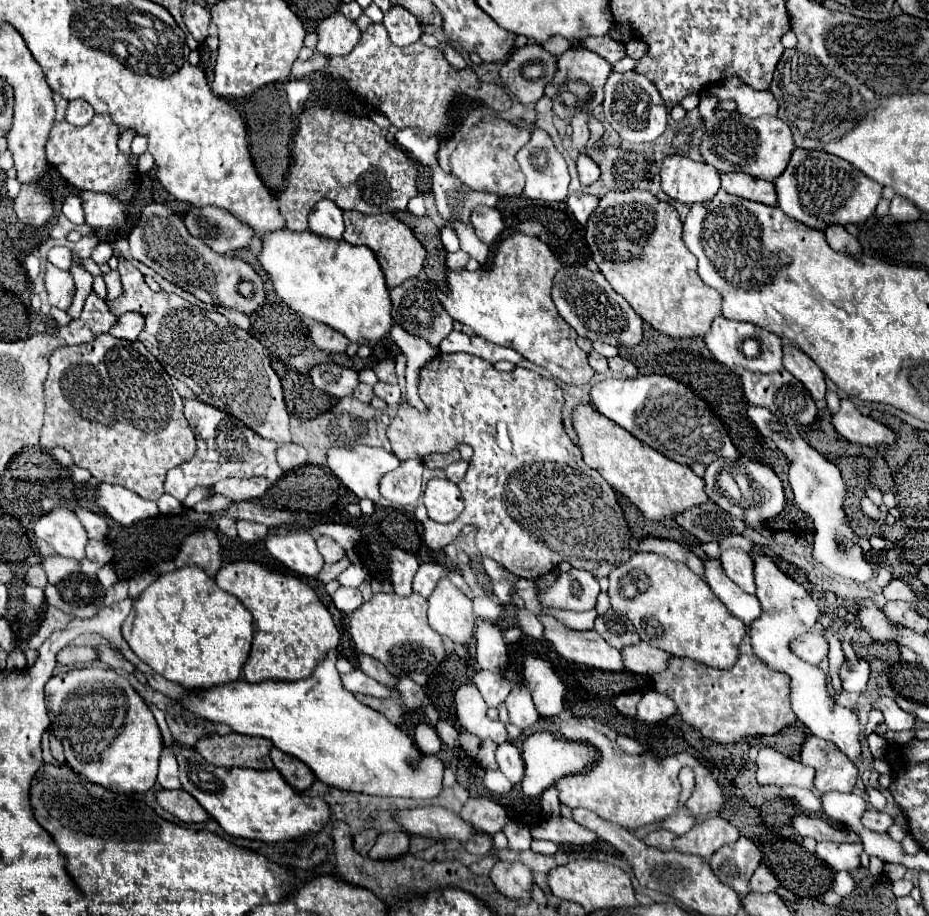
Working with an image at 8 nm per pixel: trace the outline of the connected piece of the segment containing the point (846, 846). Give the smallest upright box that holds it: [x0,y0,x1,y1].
[816,843,863,871]

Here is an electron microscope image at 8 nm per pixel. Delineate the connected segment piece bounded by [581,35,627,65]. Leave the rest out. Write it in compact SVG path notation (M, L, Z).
M603 35L603 37L585 37L581 41L581 45L587 47L587 49L591 49L591 51L595 51L603 59L607 59L611 65L615 65L617 61L621 61L627 55L625 45L623 43L617 43L609 35Z

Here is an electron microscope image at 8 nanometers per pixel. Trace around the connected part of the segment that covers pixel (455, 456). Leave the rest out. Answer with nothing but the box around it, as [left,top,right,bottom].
[423,451,459,469]

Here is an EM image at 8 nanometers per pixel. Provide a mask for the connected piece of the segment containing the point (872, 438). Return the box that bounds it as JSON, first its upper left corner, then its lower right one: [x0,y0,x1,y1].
[833,399,895,447]

